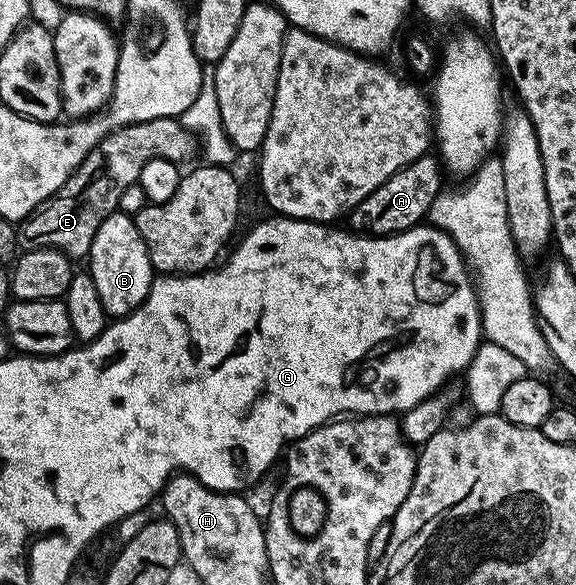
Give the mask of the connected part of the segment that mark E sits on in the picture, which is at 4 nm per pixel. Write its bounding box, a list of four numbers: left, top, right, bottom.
[18,118,196,261]

